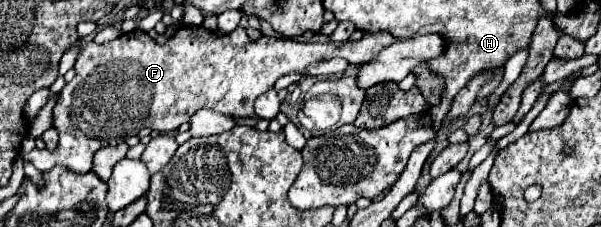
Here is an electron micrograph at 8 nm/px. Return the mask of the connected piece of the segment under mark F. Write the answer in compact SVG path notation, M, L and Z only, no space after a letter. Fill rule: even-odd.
M181 27L177 33L165 43L159 45L143 31L131 31L123 33L121 37L97 45L95 41L87 43L75 61L75 77L71 83L63 87L59 93L59 99L53 107L53 125L59 131L59 143L55 151L33 149L29 153L22 153L25 161L31 161L37 171L49 171L57 165L67 167L75 173L87 173L91 169L93 153L105 145L113 145L119 141L125 141L131 135L137 135L143 127L169 133L175 131L179 125L187 123L191 115L195 115L199 109L211 109L221 115L231 117L251 117L253 103L259 95L267 93L275 81L289 73L303 75L305 69L313 63L319 63L319 59L333 59L343 57L353 65L369 63L381 49L401 41L399 37L379 31L379 33L365 33L359 41L345 41L341 47L329 43L305 43L305 41L293 41L293 39L277 39L277 37L259 37L257 41L251 41L243 27L237 27L233 33L217 37L215 33L203 29L203 27Z

